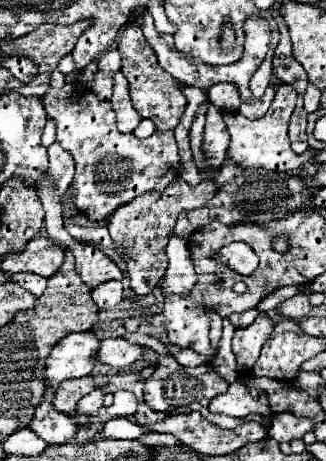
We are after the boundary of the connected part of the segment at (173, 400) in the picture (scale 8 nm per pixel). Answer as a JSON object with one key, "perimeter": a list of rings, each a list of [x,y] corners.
{"perimeter":[[[157,355],[157,369],[155,373],[147,379],[145,383],[145,403],[155,409],[155,411],[161,411],[161,413],[167,413],[167,415],[175,415],[175,413],[189,413],[189,411],[199,411],[207,421],[211,421],[213,425],[221,427],[221,429],[235,429],[239,427],[241,423],[249,423],[249,421],[257,421],[257,423],[267,423],[267,419],[263,417],[255,417],[255,415],[249,415],[249,417],[229,417],[229,415],[213,415],[209,411],[209,403],[213,397],[225,393],[229,387],[229,383],[207,363],[207,365],[201,365],[201,367],[183,367],[175,361],[173,355]]]}

